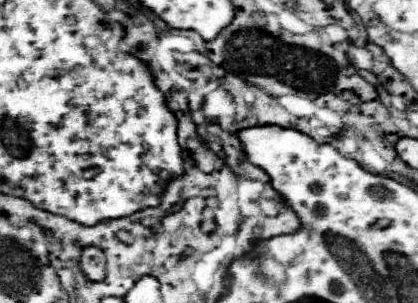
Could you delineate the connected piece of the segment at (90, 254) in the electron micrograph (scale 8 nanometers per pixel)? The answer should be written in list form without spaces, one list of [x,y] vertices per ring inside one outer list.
[[[89,246],[81,254],[81,268],[89,276],[89,280],[103,280],[105,276],[105,256],[99,248]]]

